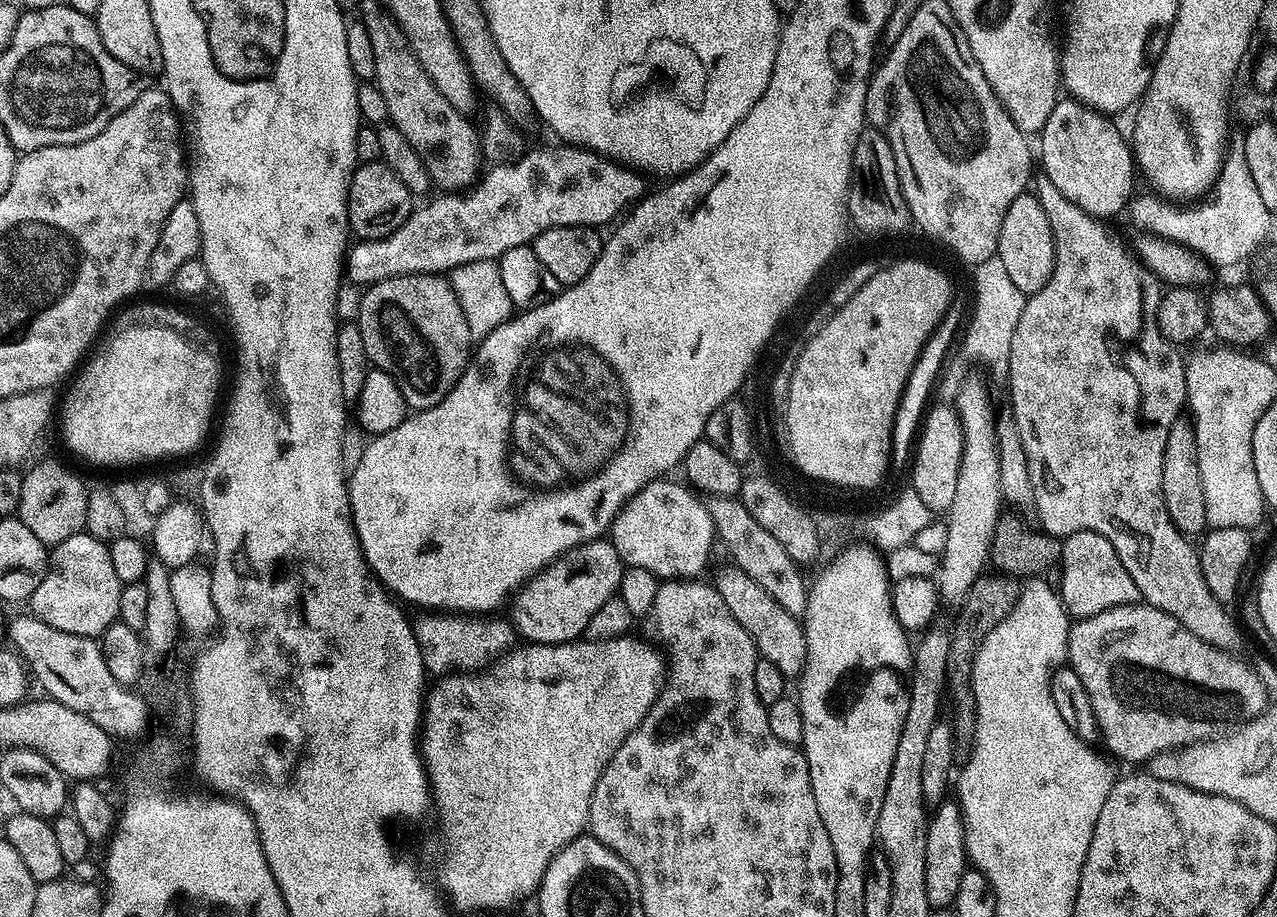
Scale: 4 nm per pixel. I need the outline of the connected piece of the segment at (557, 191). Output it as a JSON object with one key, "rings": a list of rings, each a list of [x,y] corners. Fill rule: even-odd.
{"rings":[[[552,143],[556,144],[548,144],[545,148],[529,147],[512,163],[493,163],[489,172],[487,169],[467,190],[436,194],[440,196],[421,208],[419,205],[389,236],[353,243],[346,253],[347,283],[349,280],[352,284],[371,286],[395,276],[413,276],[419,272],[448,274],[453,268],[470,262],[496,262],[502,254],[506,254],[506,250],[514,250],[514,246],[523,244],[531,245],[538,234],[558,226],[611,225],[645,195],[644,180],[635,167],[575,144]]]}

